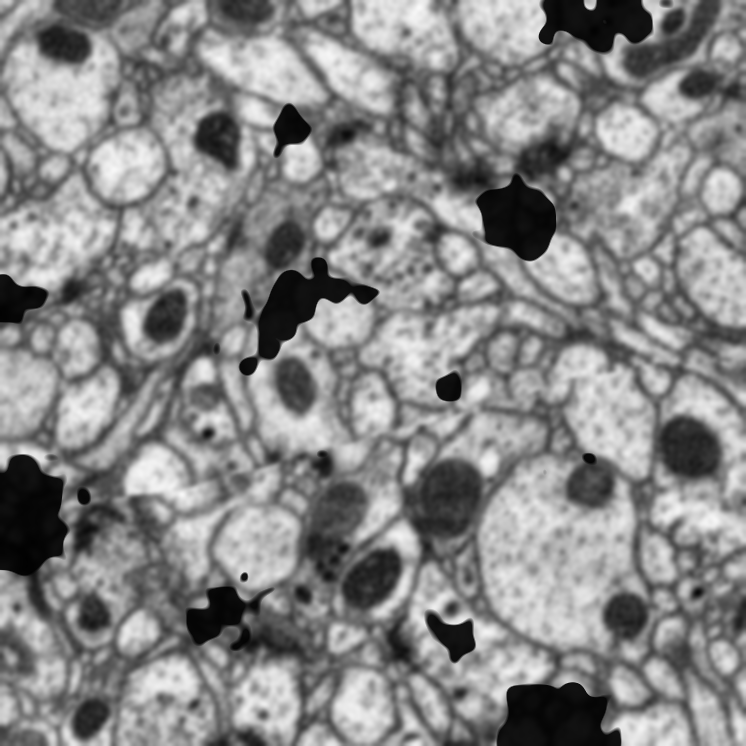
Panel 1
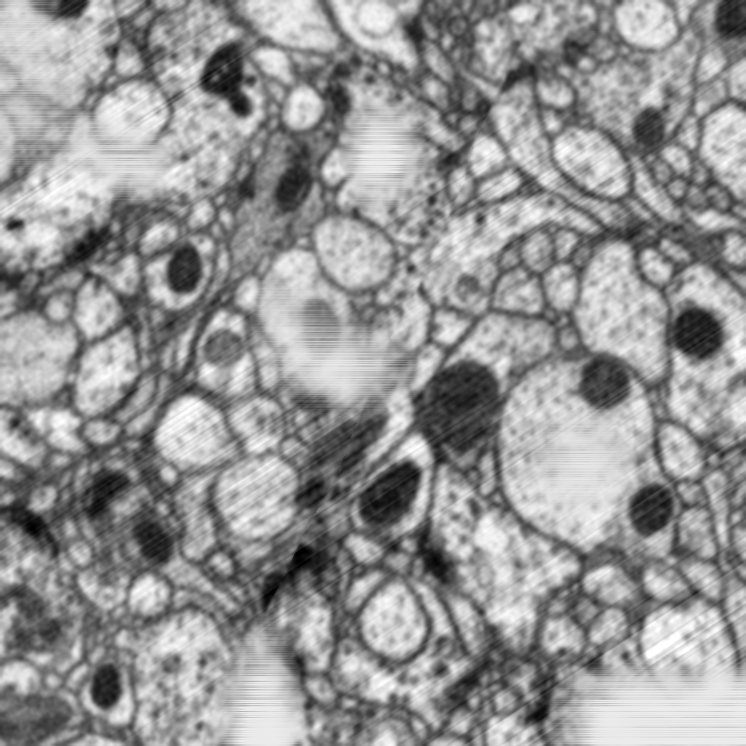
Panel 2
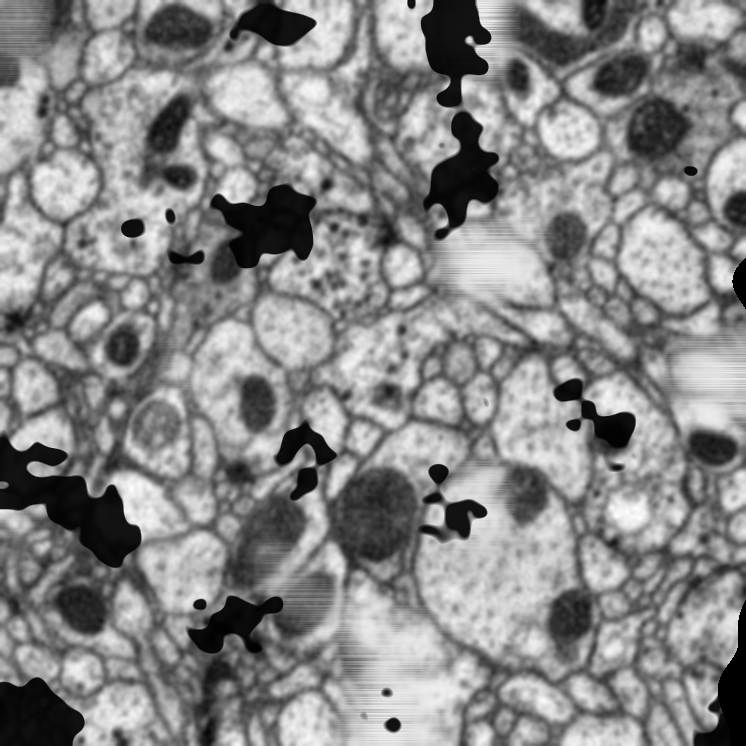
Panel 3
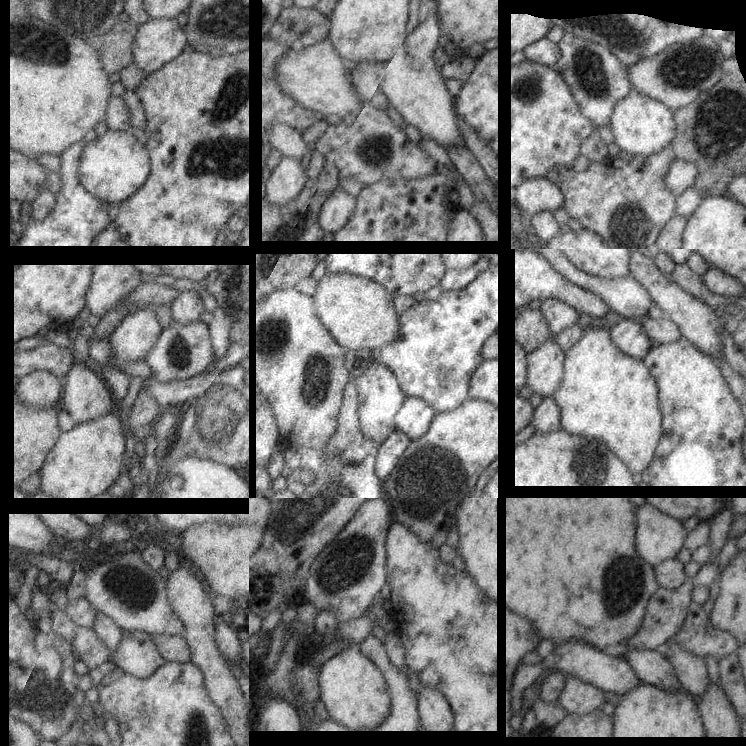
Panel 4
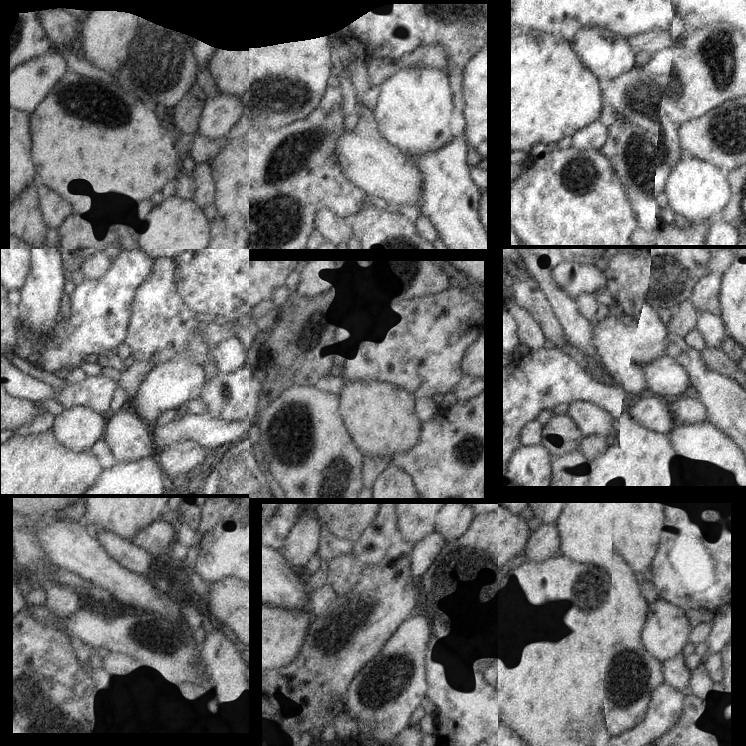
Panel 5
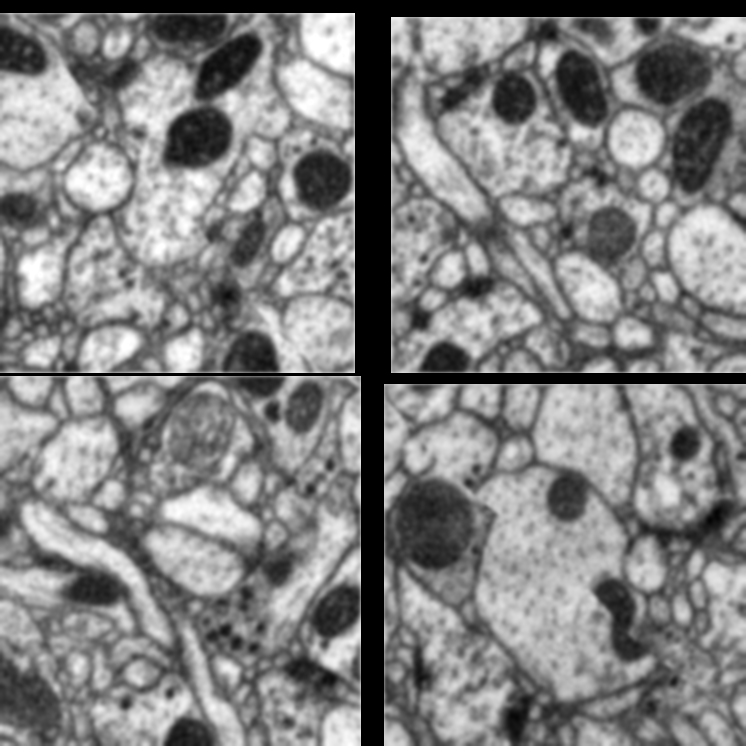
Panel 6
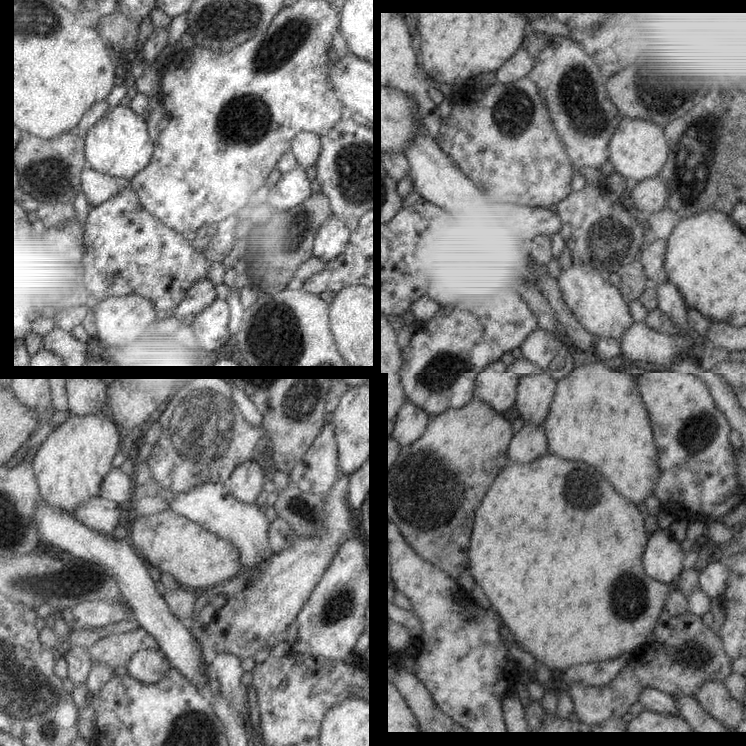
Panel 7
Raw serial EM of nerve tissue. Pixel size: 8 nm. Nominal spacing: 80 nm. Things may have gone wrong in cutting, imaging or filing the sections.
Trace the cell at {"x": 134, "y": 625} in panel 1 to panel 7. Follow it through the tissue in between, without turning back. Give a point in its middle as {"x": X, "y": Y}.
{"x": 150, "y": 665}

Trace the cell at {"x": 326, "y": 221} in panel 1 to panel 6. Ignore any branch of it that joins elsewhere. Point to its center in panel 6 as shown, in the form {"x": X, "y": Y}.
{"x": 288, "y": 241}

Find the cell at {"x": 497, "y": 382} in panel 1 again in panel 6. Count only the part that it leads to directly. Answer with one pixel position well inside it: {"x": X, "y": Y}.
{"x": 481, "y": 395}

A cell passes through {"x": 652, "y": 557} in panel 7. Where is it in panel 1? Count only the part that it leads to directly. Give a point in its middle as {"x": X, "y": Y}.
{"x": 657, "y": 558}

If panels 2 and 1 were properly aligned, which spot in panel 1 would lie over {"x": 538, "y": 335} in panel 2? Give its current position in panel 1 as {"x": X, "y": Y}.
{"x": 527, "y": 437}

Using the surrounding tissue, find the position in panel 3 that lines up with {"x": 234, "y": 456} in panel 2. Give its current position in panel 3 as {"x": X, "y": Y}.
{"x": 167, "y": 528}

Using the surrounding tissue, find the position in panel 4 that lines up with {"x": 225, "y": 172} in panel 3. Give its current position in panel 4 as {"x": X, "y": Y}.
{"x": 279, "y": 155}

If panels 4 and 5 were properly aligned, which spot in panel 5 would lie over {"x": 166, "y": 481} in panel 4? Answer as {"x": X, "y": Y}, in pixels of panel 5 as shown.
{"x": 198, "y": 535}

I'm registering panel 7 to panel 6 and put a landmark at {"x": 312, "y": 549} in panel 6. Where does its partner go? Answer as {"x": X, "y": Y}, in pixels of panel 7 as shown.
{"x": 310, "y": 541}

